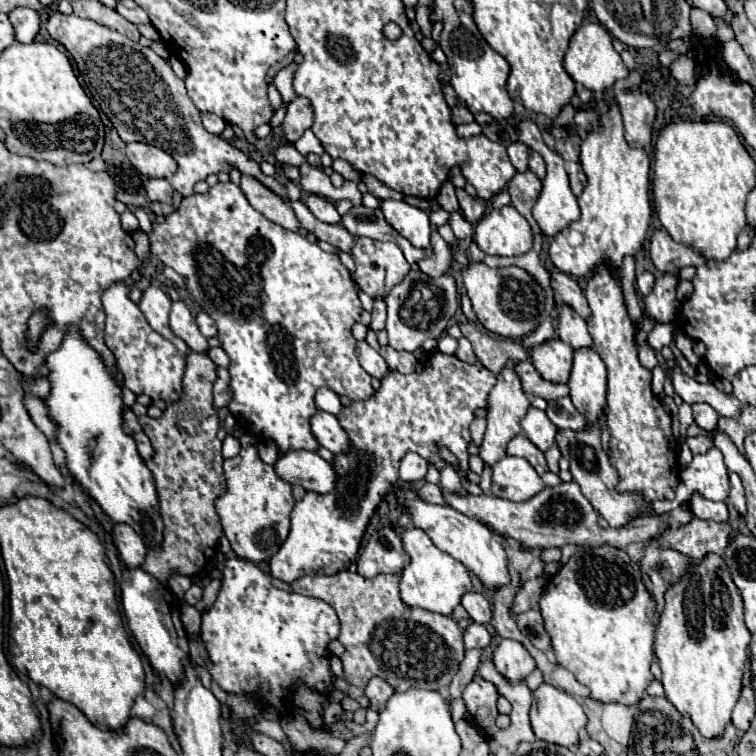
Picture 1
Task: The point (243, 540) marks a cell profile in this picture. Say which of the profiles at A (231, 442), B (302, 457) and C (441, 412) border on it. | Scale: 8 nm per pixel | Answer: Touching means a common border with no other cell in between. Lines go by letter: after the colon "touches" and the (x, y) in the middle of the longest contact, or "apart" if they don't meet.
A: touches (239, 450)
B: touches (281, 477)
C: touches (287, 534)

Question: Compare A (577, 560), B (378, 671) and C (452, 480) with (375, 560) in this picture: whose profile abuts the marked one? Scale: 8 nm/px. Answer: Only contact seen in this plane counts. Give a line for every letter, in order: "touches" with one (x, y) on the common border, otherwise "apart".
A: apart
B: touches (376, 575)
C: apart

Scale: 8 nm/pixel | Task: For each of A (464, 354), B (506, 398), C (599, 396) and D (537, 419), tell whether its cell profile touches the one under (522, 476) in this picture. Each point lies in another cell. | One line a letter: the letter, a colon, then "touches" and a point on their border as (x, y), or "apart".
A: apart
B: touches (498, 461)
C: apart
D: apart

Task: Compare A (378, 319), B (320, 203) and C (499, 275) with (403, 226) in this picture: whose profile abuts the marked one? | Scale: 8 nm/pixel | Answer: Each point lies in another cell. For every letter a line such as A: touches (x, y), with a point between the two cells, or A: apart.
A: apart
B: apart
C: apart

